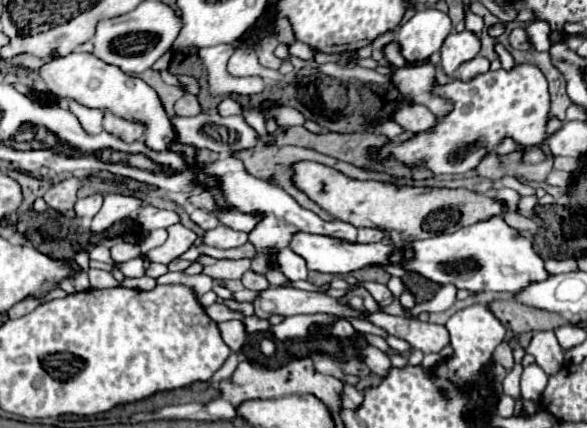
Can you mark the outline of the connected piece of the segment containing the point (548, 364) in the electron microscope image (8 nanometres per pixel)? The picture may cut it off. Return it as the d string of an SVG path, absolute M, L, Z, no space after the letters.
M553 331L535 333L525 351L534 356L536 364L547 375L557 373L563 365L563 349Z

